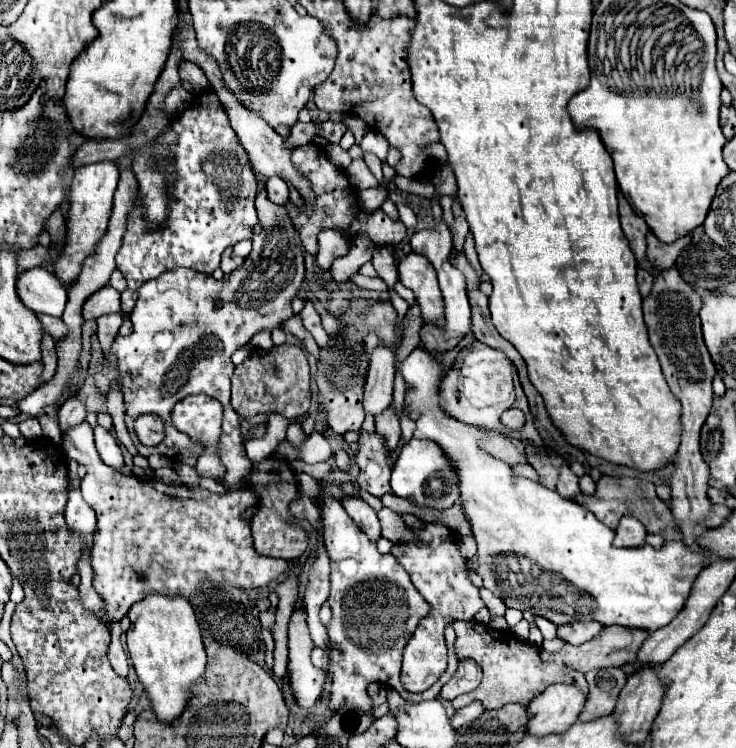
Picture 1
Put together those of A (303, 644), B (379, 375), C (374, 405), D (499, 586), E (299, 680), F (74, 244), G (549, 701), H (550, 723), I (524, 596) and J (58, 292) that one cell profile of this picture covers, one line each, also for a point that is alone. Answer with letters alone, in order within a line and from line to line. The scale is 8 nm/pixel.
A E
B C
D I
F
G H
J

